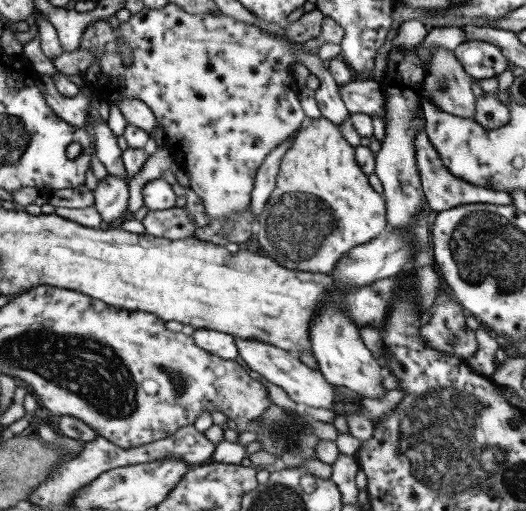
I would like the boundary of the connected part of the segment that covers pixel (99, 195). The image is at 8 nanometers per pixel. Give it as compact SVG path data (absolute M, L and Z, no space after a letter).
M107 175L93 191L93 204L102 216L102 227L116 224L128 212L129 184L117 177Z

